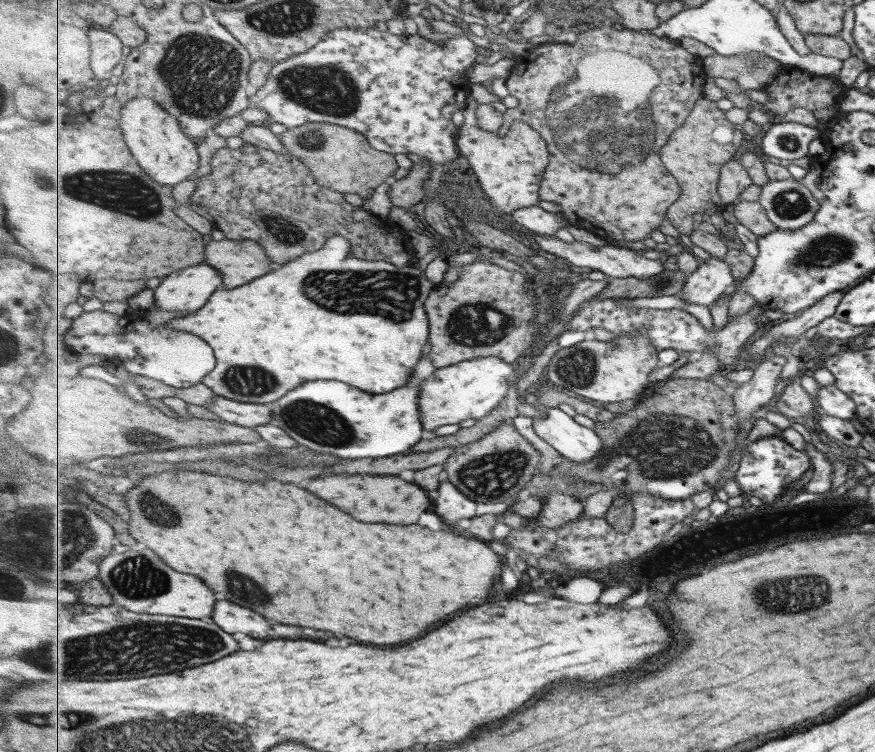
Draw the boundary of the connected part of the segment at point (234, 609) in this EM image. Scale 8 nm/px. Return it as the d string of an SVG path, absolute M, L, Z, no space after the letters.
M219 602L215 606L215 622L221 626L225 632L243 632L247 636L253 636L253 638L267 638L269 636L269 630L271 630L271 624L257 612L253 612L251 608L243 608L239 604L233 604L233 602Z

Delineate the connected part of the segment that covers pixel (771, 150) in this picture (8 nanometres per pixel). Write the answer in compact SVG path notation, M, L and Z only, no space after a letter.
M775 121L769 130L759 137L759 141L764 157L774 156L791 161L805 158L815 137L818 137L818 134L813 126L797 122L781 124Z

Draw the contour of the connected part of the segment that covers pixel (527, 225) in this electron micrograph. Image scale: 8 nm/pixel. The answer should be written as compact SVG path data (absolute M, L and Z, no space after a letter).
M539 205L521 208L515 211L512 218L525 229L544 235L554 235L559 228L566 228L569 225L569 221L564 217L563 212L549 212Z

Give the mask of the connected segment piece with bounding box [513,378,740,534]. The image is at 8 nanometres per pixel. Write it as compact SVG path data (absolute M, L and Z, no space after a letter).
M667 378L651 384L646 390L646 394L636 404L636 406L625 414L614 416L611 412L597 412L597 416L603 416L610 422L596 422L595 432L605 440L604 450L600 456L585 463L576 463L560 455L559 460L553 460L554 466L545 475L541 471L541 466L535 478L531 479L524 494L515 496L513 501L523 499L525 496L534 495L543 504L548 499L553 490L561 490L563 494L577 496L575 488L569 483L569 478L579 478L589 483L602 484L604 490L621 490L614 497L610 508L605 514L605 518L619 532L629 534L636 526L637 512L631 504L631 496L635 494L653 494L661 496L667 500L687 500L697 492L709 491L713 493L715 484L719 483L721 471L727 467L731 456L731 451L739 449L738 417L736 416L734 398L726 388L721 388L717 384L707 379Z

